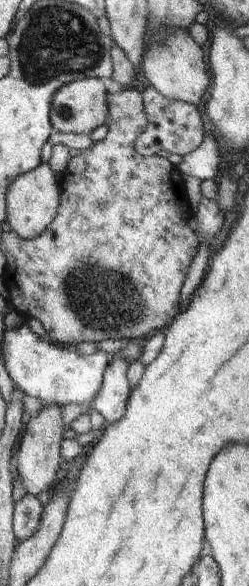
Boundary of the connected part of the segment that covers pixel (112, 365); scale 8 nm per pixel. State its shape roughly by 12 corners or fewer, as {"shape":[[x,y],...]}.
{"shape":[[112,356],[93,408],[107,424],[124,417],[132,391],[125,360]]}

